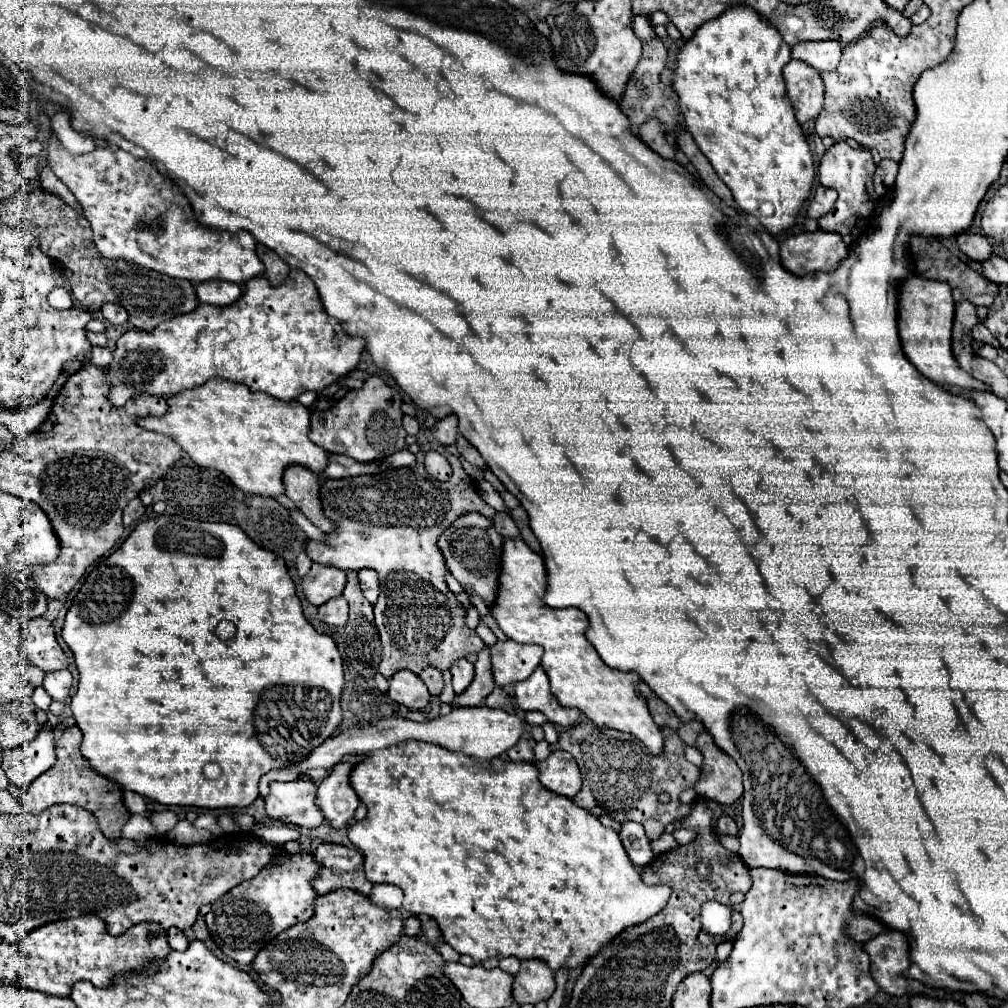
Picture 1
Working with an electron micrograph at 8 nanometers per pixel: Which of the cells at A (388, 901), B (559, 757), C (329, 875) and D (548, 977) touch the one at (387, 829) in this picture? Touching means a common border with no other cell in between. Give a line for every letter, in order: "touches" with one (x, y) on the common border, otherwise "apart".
A: touches (396, 886)
B: touches (548, 788)
C: touches (363, 864)
D: touches (542, 960)

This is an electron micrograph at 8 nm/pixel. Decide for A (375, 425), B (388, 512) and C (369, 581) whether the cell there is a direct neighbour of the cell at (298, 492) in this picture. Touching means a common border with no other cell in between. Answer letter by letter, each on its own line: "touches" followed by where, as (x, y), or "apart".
A: apart
B: touches (324, 511)
C: apart

